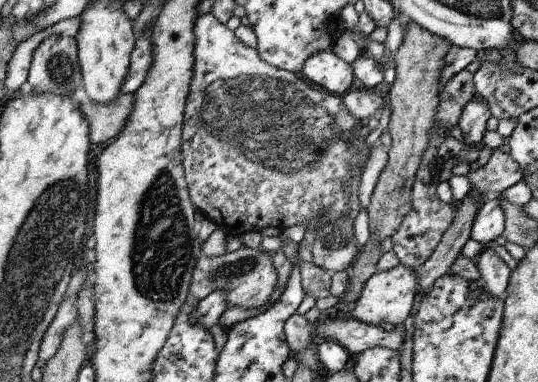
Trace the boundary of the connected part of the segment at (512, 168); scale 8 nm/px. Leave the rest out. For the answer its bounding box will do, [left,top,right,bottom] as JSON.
[467,149,522,193]

